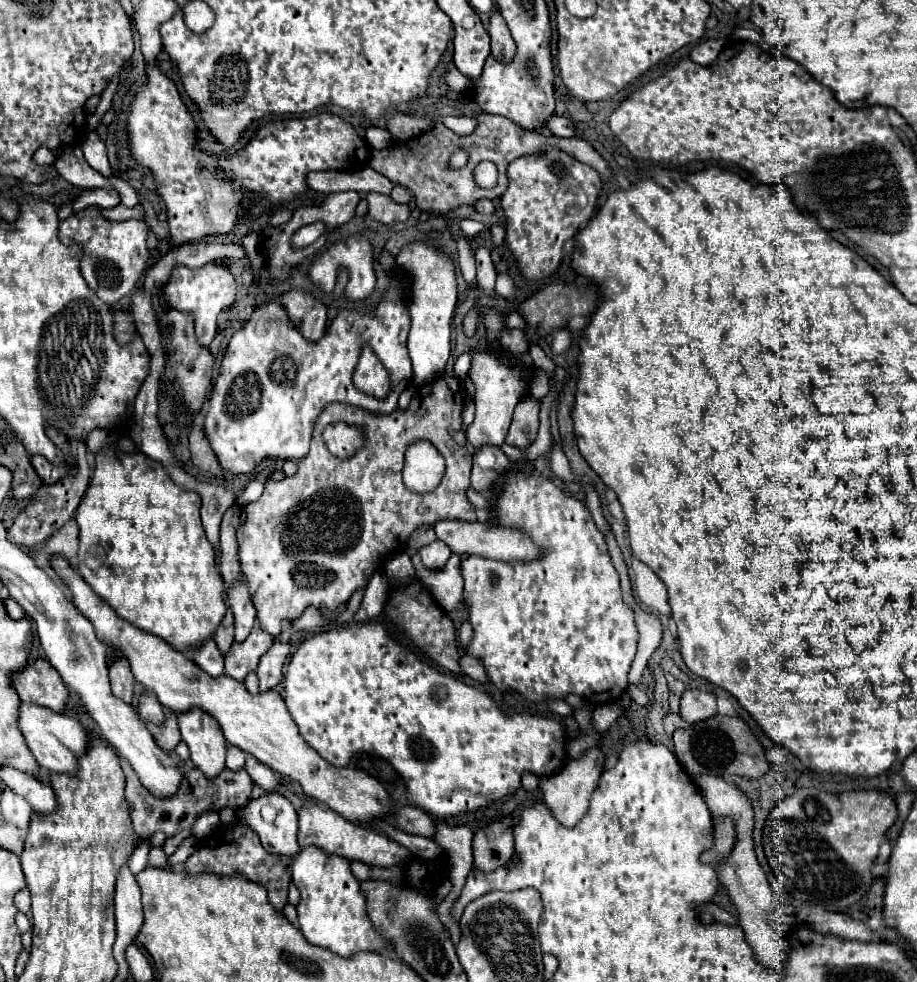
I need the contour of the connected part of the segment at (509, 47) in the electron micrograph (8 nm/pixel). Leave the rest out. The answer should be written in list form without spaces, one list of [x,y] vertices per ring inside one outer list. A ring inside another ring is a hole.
[[[494,12],[490,18],[490,44],[492,44],[492,54],[494,58],[498,58],[500,62],[510,62],[510,58],[514,58],[514,42],[512,36],[508,32],[508,26],[502,18],[500,12]]]

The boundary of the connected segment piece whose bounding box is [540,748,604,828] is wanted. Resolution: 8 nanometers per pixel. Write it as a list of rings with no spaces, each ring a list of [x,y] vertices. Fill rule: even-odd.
[[[590,748],[578,760],[568,760],[568,764],[558,774],[542,778],[542,782],[540,782],[542,800],[562,826],[572,828],[586,814],[588,804],[590,804],[590,796],[598,784],[600,774],[602,774],[602,764],[604,764],[604,754],[598,748]]]

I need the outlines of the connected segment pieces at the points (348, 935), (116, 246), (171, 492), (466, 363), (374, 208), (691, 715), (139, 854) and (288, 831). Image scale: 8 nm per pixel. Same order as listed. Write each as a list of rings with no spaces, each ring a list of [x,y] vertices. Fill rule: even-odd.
[[[316,846],[302,848],[292,862],[292,880],[300,890],[298,922],[306,940],[314,946],[326,948],[338,956],[352,956],[356,952],[390,950],[388,942],[378,936],[366,914],[366,898],[360,882],[350,872],[350,860],[342,856],[328,856]]]
[[[90,206],[82,212],[74,212],[58,226],[58,238],[62,244],[72,246],[78,244],[82,248],[80,272],[90,290],[106,302],[108,306],[116,306],[122,298],[128,298],[134,288],[140,286],[142,276],[150,264],[152,252],[146,248],[148,224],[144,220],[124,220],[124,222],[108,222],[100,216],[98,206]]]
[[[100,450],[96,454],[96,462],[94,462],[94,472],[90,476],[90,486],[76,510],[76,522],[80,526],[80,574],[82,578],[92,586],[92,590],[102,596],[102,600],[106,600],[116,612],[118,616],[122,616],[124,620],[128,620],[130,624],[134,624],[136,628],[146,630],[148,634],[154,634],[158,638],[162,638],[164,642],[168,642],[174,650],[180,652],[188,652],[194,646],[200,646],[206,638],[210,638],[214,634],[214,628],[218,628],[220,620],[226,614],[226,604],[222,598],[222,576],[218,576],[218,566],[214,560],[214,548],[210,548],[210,542],[206,540],[202,522],[200,522],[200,496],[194,490],[186,490],[174,484],[174,480],[170,478],[170,474],[166,472],[166,468],[142,454],[142,452],[120,452],[120,450]]]
[[[464,352],[462,356],[458,356],[458,360],[456,360],[456,364],[454,364],[454,372],[456,372],[456,376],[460,378],[460,380],[464,380],[466,376],[468,376],[468,370],[470,370],[470,352]]]
[[[370,192],[368,194],[368,206],[370,206],[370,218],[382,222],[382,224],[396,224],[406,222],[410,216],[410,208],[406,204],[394,202],[390,196]]]
[[[688,690],[680,698],[680,716],[688,724],[698,724],[716,714],[716,698],[710,692]]]
[[[150,836],[146,840],[142,840],[142,846],[138,846],[134,850],[134,854],[130,856],[130,860],[128,860],[128,866],[134,874],[148,866],[148,852],[150,852]]]
[[[268,792],[256,800],[250,800],[244,808],[240,808],[236,812],[236,820],[242,826],[248,826],[252,832],[256,832],[262,840],[262,846],[272,852],[272,854],[280,854],[280,856],[294,856],[298,854],[300,846],[296,842],[296,832],[298,832],[298,816],[294,806],[290,804],[290,800],[280,800],[286,798],[280,792]]]

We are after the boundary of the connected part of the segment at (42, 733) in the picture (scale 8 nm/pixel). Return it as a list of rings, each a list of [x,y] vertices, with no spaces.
[[[20,702],[18,706],[18,728],[30,748],[32,756],[42,768],[50,772],[74,772],[78,764],[78,756],[84,754],[88,746],[88,730],[68,712],[54,712],[50,708],[38,706],[34,702]]]

